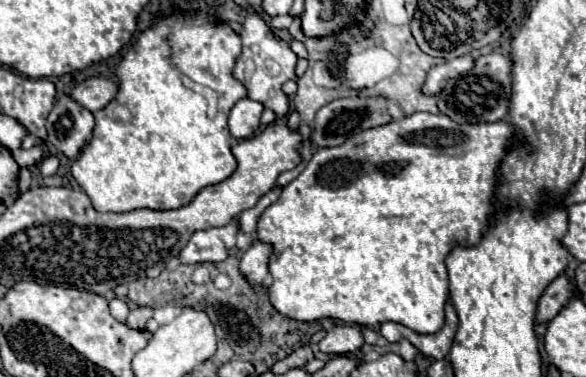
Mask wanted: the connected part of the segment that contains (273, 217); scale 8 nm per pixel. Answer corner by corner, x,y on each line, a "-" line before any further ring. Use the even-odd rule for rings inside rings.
417,112
417,114
405,116
401,122
389,122
371,130
363,130
361,134
347,138
347,142
343,142
341,146
317,148
313,158
305,166
305,170
283,188
279,200
271,204
259,216
259,222
257,222
257,240
273,248
273,254
269,258
269,274
273,278
273,284
269,286
269,300
273,308
281,316
287,316
291,320
301,320
301,322
313,322
319,318
335,318
335,320
343,320
347,324
359,324
359,326
377,326
383,322
397,322
419,334
435,334
445,322
443,306
445,306
445,298
449,296
445,258
455,244
473,246
481,240
483,232
487,230
495,210
493,194
497,184
497,168
507,148
511,146
513,136
515,136
515,126
507,120
467,126
467,124
453,122
445,114

